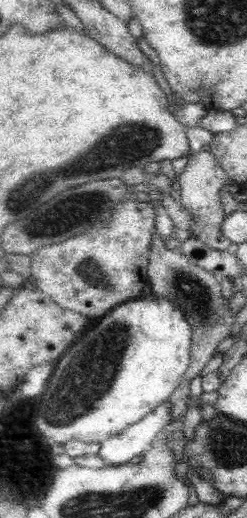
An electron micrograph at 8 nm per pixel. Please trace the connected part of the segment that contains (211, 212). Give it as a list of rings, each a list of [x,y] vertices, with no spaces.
[[[202,149],[189,159],[185,170],[178,178],[181,186],[179,203],[189,219],[187,230],[191,233],[190,239],[203,242],[205,246],[215,252],[225,252],[231,244],[220,234],[221,224],[226,216],[220,201],[219,191],[227,186],[226,178],[225,170],[217,158],[210,151],[203,151]]]

